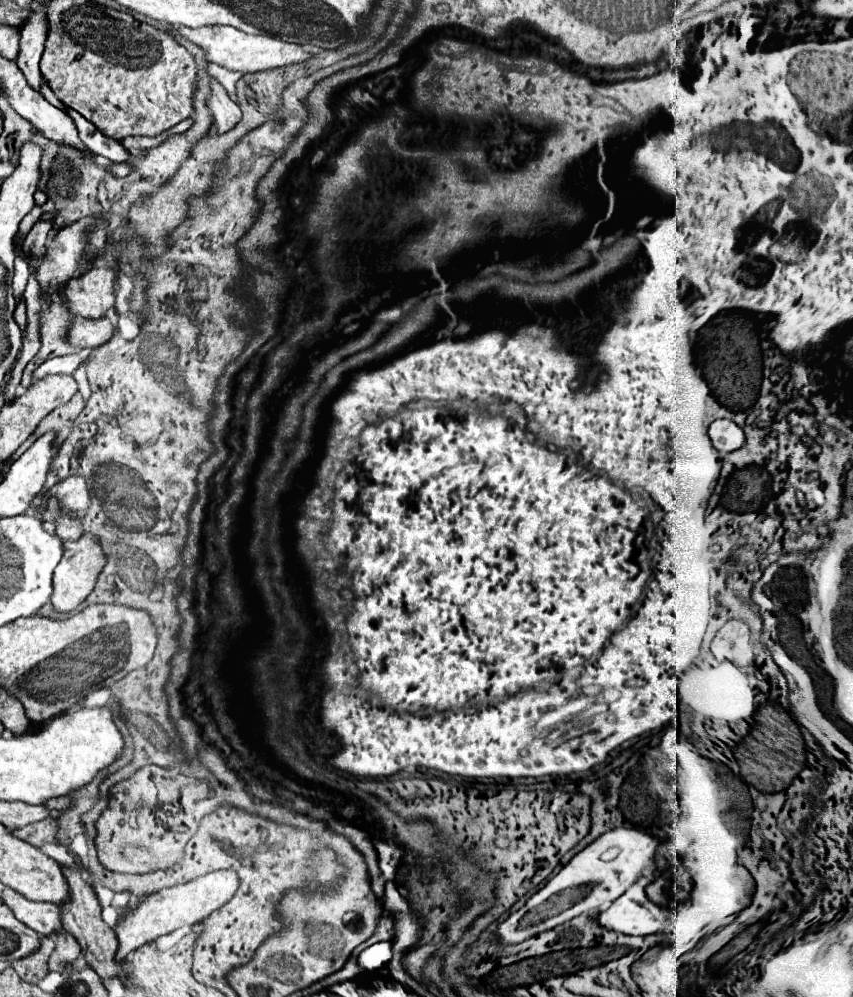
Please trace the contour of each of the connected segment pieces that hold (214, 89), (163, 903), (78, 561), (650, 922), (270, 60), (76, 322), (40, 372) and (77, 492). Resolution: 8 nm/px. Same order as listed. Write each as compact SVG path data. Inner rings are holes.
M210 78L210 94L208 94L206 102L214 116L214 128L218 132L230 130L242 116L240 108L230 100L226 88L216 78Z
M216 870L206 876L194 878L186 884L164 888L156 894L146 896L134 908L128 908L124 914L120 914L112 926L112 930L116 932L116 938L120 942L118 952L116 952L116 962L124 962L124 958L130 952L134 952L136 948L140 948L148 942L154 942L158 936L170 934L182 926L192 926L192 924L202 922L214 910L224 906L234 896L236 888L238 888L238 876L234 870Z
M84 534L76 542L64 542L64 554L62 554L62 560L56 566L54 578L52 578L54 592L52 592L50 604L54 606L54 610L58 614L66 614L66 612L72 612L80 602L84 602L86 596L92 592L96 578L98 578L100 570L104 568L104 564L106 564L104 552L92 534Z
M640 882L628 888L620 898L616 898L610 908L596 912L596 922L604 926L604 930L620 932L620 934L654 934L668 932L670 912L652 904Z
M180 26L178 34L182 34L186 40L190 40L198 48L202 48L208 62L220 64L228 70L238 70L242 74L270 70L270 68L292 64L292 62L304 62L310 58L310 52L306 52L298 44L290 44L290 42L284 42L284 40L278 40L278 38L266 36L266 34L264 36L250 36L250 34L244 34L232 26L204 26L204 28Z
M74 316L66 330L66 342L76 348L94 348L114 334L114 324L108 318L80 318Z
M78 354L50 358L34 370L32 380L42 380L44 376L50 376L50 374L72 374L80 364L84 364L84 358L80 358Z
M70 476L64 482L56 484L56 490L52 490L56 502L64 506L64 510L72 512L84 512L88 508L88 490L86 480L82 476Z

